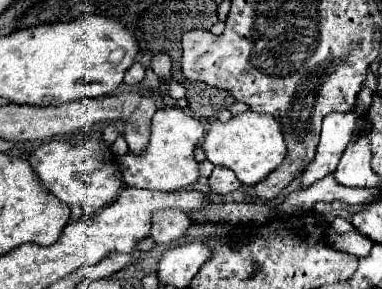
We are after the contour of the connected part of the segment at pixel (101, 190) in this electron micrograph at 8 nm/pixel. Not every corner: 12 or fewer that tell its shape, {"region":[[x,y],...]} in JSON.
{"region":[[90,140],[42,144],[30,164],[72,220],[112,202],[114,158]]}

